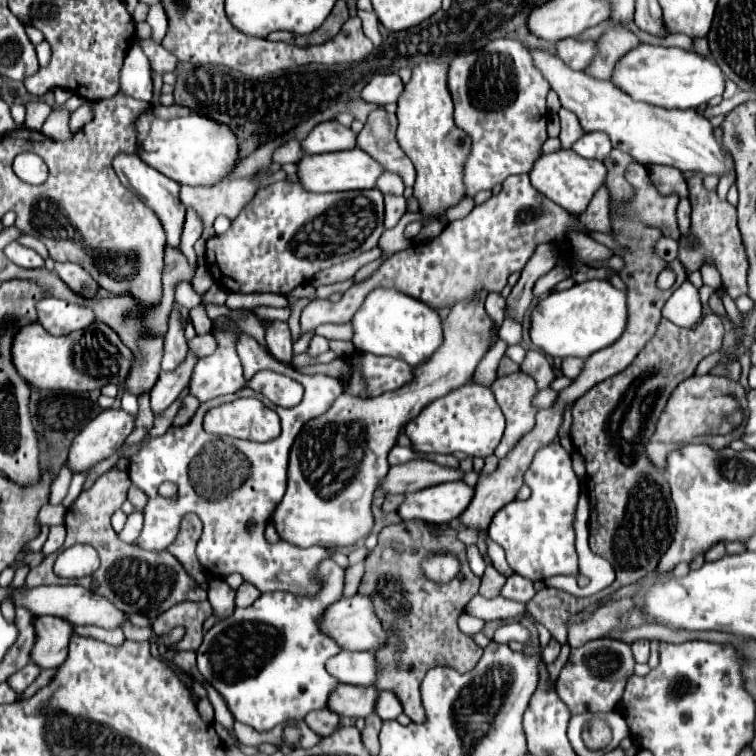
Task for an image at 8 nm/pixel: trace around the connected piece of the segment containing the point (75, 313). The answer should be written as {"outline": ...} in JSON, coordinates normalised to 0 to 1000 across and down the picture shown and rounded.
{"outline":[[[58,393],[48,401],[50,427],[58,430],[69,443],[90,443],[95,438],[111,435],[124,425],[124,414],[114,406],[90,401],[85,396]]]}

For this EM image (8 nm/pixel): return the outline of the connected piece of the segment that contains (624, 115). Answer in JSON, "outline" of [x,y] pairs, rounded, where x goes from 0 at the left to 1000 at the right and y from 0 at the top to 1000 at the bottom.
{"outline":[[[698,65],[706,89],[738,123],[746,144],[757,147],[772,173],[799,173],[807,179],[810,192],[825,202],[833,202],[847,216],[868,216],[894,221],[902,229],[926,226],[929,231],[955,234],[968,213],[958,208],[952,189],[942,179],[942,165],[921,144],[878,144],[849,134],[833,131],[823,118],[812,115],[810,107],[794,107],[772,94],[759,94],[738,78],[735,70],[722,70],[717,65]]]}

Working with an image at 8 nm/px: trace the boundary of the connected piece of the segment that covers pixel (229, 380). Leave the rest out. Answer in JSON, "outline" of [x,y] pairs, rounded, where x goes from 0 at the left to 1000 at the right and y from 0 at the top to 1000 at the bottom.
{"outline":[[[296,427],[296,430],[283,435],[283,446],[286,446],[288,462],[280,470],[265,475],[257,483],[257,491],[254,491],[251,520],[257,525],[262,525],[262,530],[278,530],[283,525],[304,522],[304,520],[312,520],[315,515],[325,512],[325,504],[323,504],[323,496],[320,496],[320,480],[317,480],[315,467],[312,467],[312,454],[317,448],[317,435],[310,427]]]}

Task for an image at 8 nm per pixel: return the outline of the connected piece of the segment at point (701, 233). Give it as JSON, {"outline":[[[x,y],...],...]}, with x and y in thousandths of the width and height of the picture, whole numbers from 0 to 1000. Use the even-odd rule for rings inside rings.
{"outline":[[[913,234],[913,237],[907,237],[907,242],[910,242],[910,250],[913,250],[913,269],[915,269],[915,300],[913,303],[923,313],[926,324],[918,327],[918,329],[910,329],[907,316],[899,316],[897,343],[905,348],[910,361],[926,356],[931,348],[947,351],[947,356],[955,366],[955,377],[968,396],[976,396],[979,390],[989,390],[987,364],[989,364],[992,351],[989,351],[989,343],[987,343],[981,311],[979,311],[979,303],[976,303],[974,274],[966,271],[960,263],[952,263],[947,253],[937,253],[931,247],[929,234]]]}

